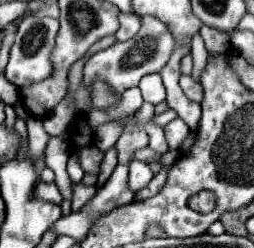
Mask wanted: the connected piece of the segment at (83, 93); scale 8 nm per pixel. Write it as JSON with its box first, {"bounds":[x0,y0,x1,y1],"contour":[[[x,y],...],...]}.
{"bounds":[75,16,177,112],"contour":[[[141,16],[141,28],[139,32],[127,40],[127,42],[115,42],[113,46],[109,46],[107,50],[101,50],[97,54],[93,54],[87,64],[85,64],[85,70],[83,70],[83,84],[79,86],[79,90],[75,92],[75,102],[77,102],[77,108],[83,110],[83,112],[89,112],[91,110],[91,102],[89,102],[89,90],[87,86],[93,82],[93,80],[105,80],[107,84],[113,86],[113,90],[117,94],[123,94],[127,88],[133,88],[139,84],[139,80],[149,74],[149,72],[159,72],[167,60],[171,58],[173,50],[177,46],[177,40],[171,36],[171,30],[159,20],[159,18],[153,18],[153,16]]]}

